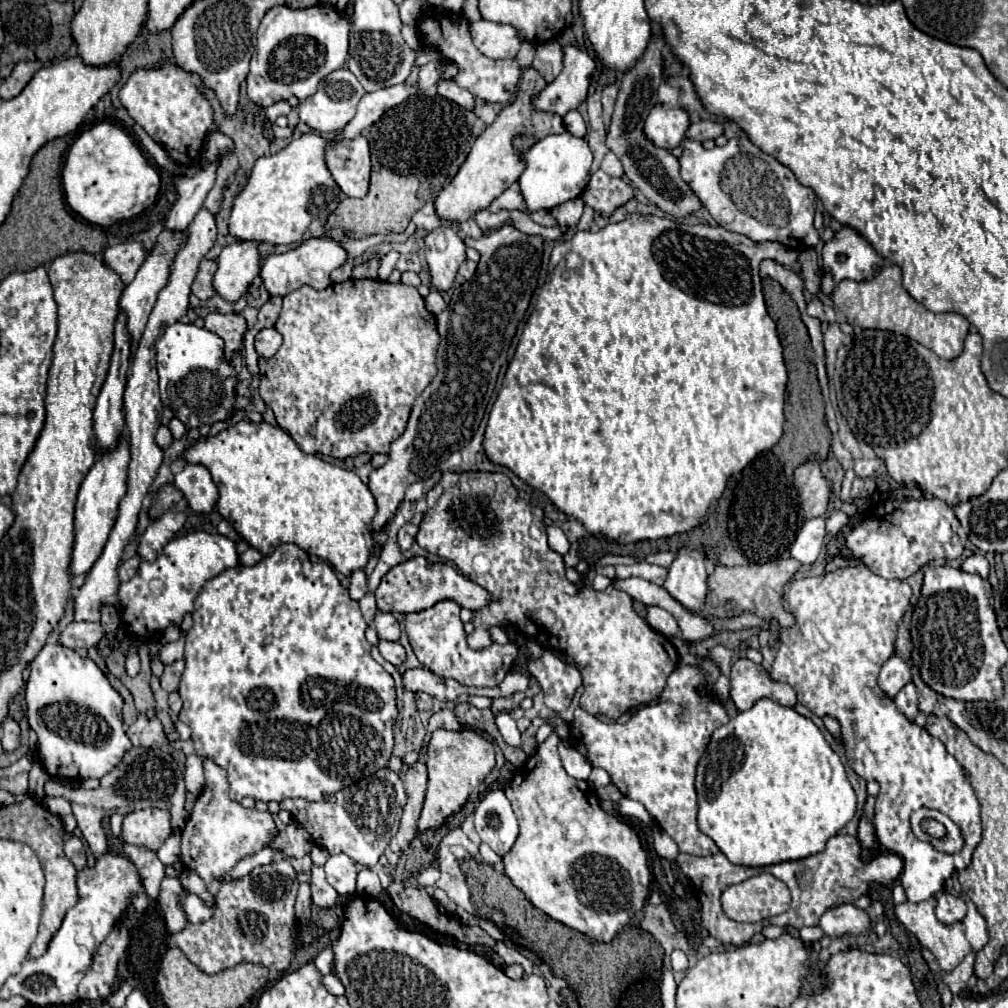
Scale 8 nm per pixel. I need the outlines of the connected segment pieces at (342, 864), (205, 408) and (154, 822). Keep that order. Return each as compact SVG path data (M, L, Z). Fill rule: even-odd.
M346 854L330 856L324 864L326 880L338 894L356 892L356 864Z
M176 322L164 330L164 336L156 344L160 398L174 416L190 430L200 426L212 426L226 420L236 400L236 370L224 358L224 340L194 324Z
M138 810L124 816L122 838L136 846L158 850L170 836L170 814L168 810Z

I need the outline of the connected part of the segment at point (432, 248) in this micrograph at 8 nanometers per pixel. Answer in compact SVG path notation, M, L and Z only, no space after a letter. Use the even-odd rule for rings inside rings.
M438 226L426 234L426 260L430 266L432 284L446 292L454 284L460 264L466 260L466 244L452 226Z

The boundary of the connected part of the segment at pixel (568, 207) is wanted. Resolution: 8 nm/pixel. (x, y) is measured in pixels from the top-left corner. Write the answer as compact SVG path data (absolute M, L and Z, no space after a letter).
M580 196L580 198L574 198L572 202L564 202L564 206L554 206L550 214L560 226L576 226L582 216L582 206L584 206L584 200Z

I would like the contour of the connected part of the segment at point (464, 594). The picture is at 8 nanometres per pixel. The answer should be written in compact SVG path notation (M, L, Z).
M414 556L394 566L382 578L374 596L380 612L402 612L402 614L426 610L440 600L456 600L462 608L470 608L470 610L484 608L486 604L492 602L492 594L488 594L488 590L468 580L466 576L456 572L452 566L446 566L442 562L428 562L424 556Z

